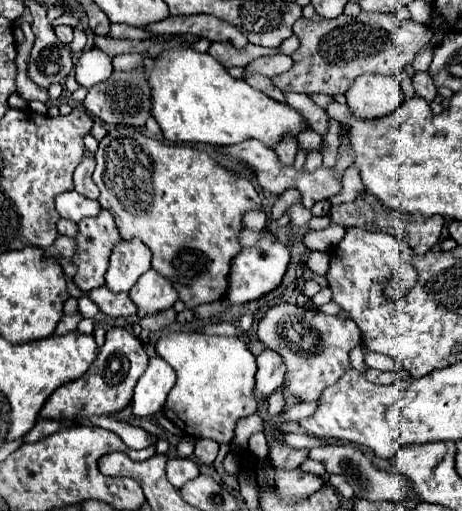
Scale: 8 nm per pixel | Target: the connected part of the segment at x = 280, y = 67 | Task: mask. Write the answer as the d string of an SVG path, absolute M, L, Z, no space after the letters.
M275 54L275 56L263 56L257 58L255 62L251 62L245 70L243 70L243 78L249 74L263 74L263 76L277 76L283 74L285 70L291 68L291 58L285 54Z

